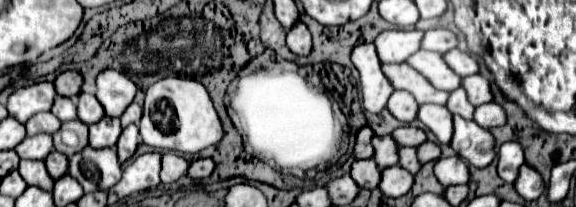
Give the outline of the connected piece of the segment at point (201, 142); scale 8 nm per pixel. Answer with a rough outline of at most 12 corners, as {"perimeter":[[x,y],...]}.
{"perimeter":[[200,81],[148,87],[140,137],[194,155],[224,129]]}

